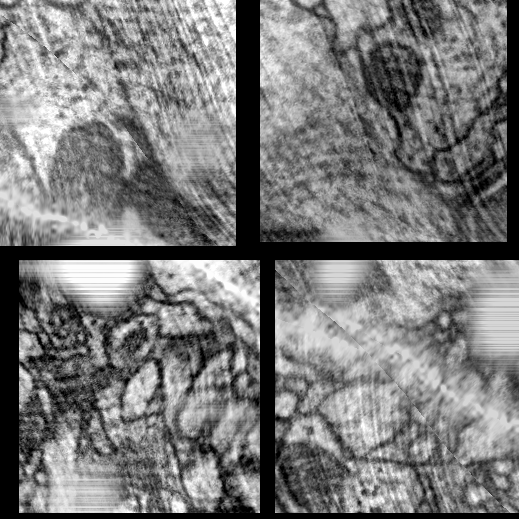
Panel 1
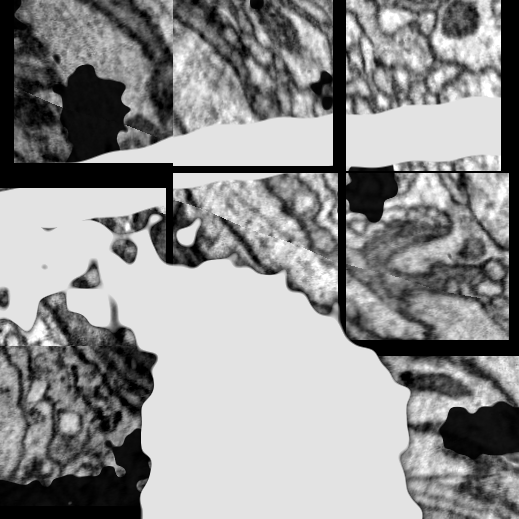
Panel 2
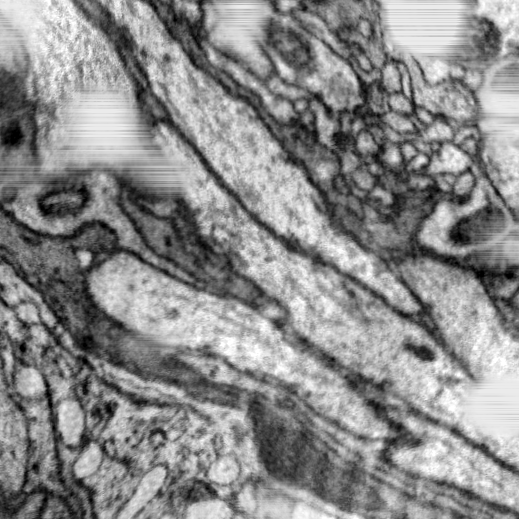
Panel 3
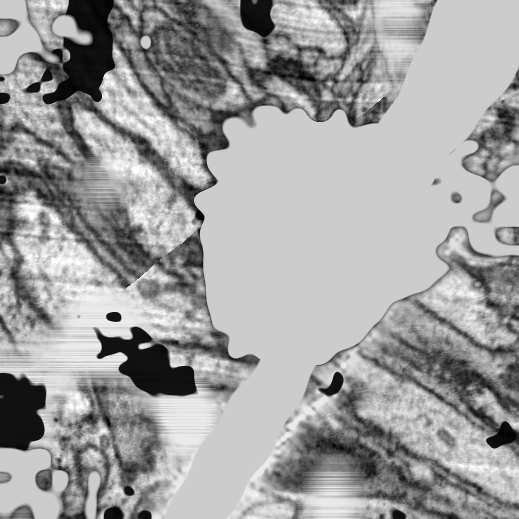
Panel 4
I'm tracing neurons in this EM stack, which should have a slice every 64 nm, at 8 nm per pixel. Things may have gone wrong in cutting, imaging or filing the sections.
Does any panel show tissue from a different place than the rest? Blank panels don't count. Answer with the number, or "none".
1

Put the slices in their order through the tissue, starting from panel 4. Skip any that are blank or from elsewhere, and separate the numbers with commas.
4, 3, 2

